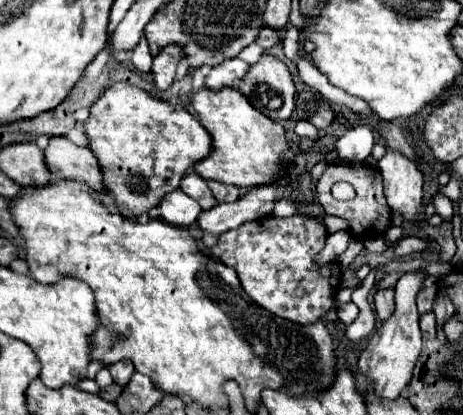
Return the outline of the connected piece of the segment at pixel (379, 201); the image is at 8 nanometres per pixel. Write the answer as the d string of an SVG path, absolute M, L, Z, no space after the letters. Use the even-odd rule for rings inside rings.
M334 163L334 165L328 165L324 175L318 179L316 195L318 195L318 201L320 201L320 205L324 207L324 211L328 215L338 215L338 217L344 217L346 221L350 221L350 229L354 231L354 235L358 239L382 237L386 233L386 229L390 227L392 211L390 211L390 207L388 207L388 203L384 199L384 193L382 193L382 175L372 167L366 167L362 163L344 163L344 165ZM336 181L348 181L356 189L356 197L352 201L336 201L330 195L330 187Z

